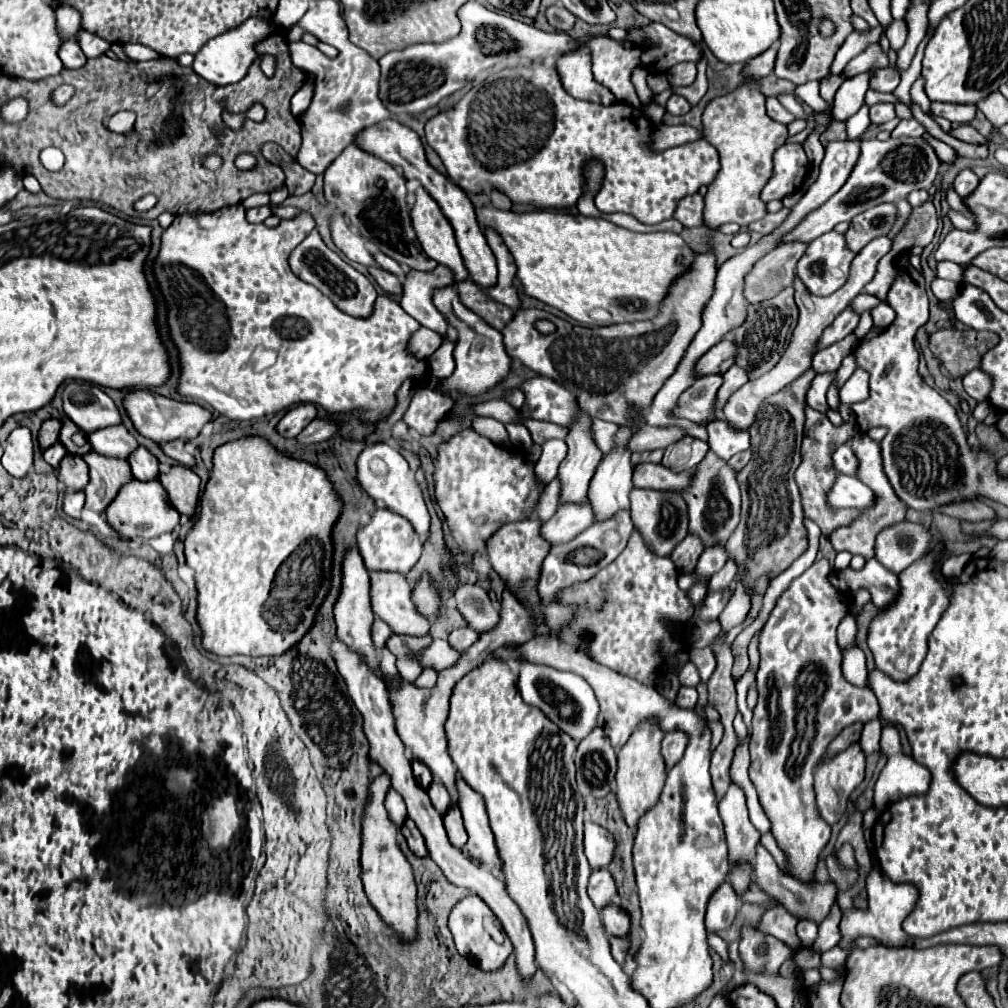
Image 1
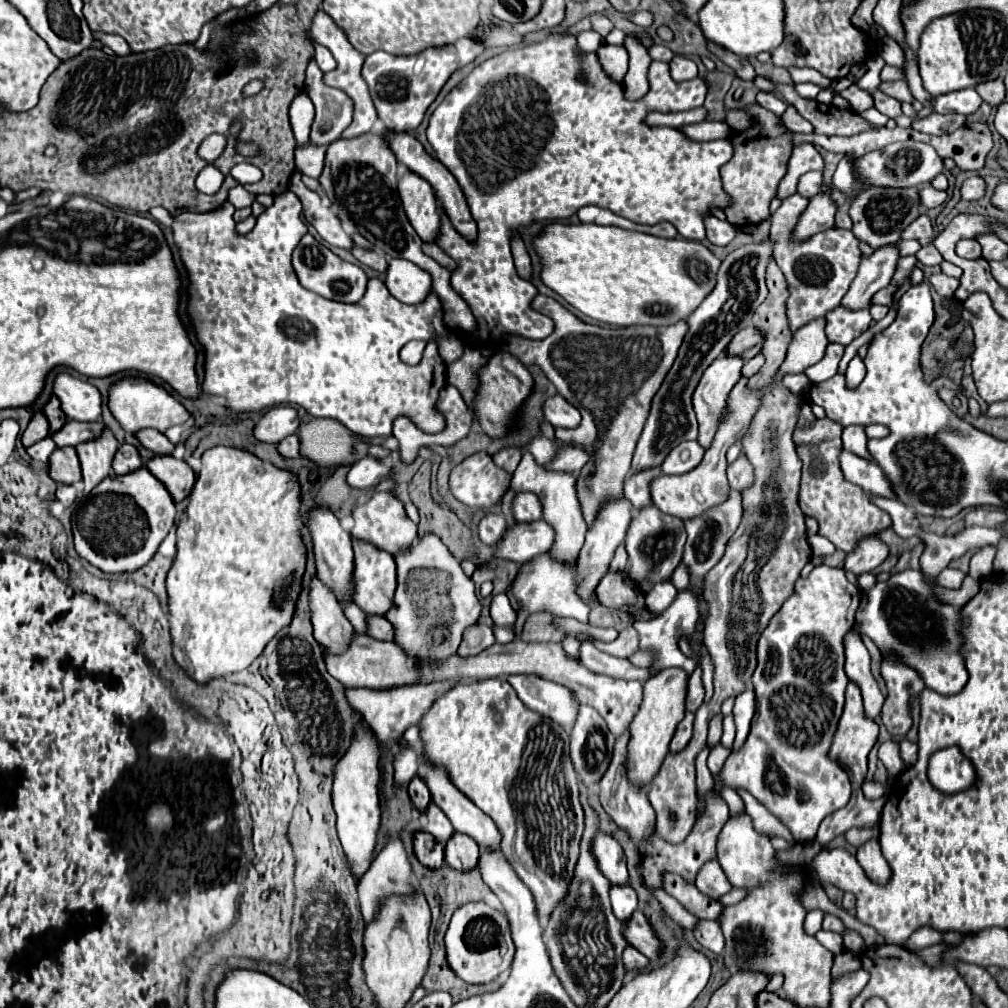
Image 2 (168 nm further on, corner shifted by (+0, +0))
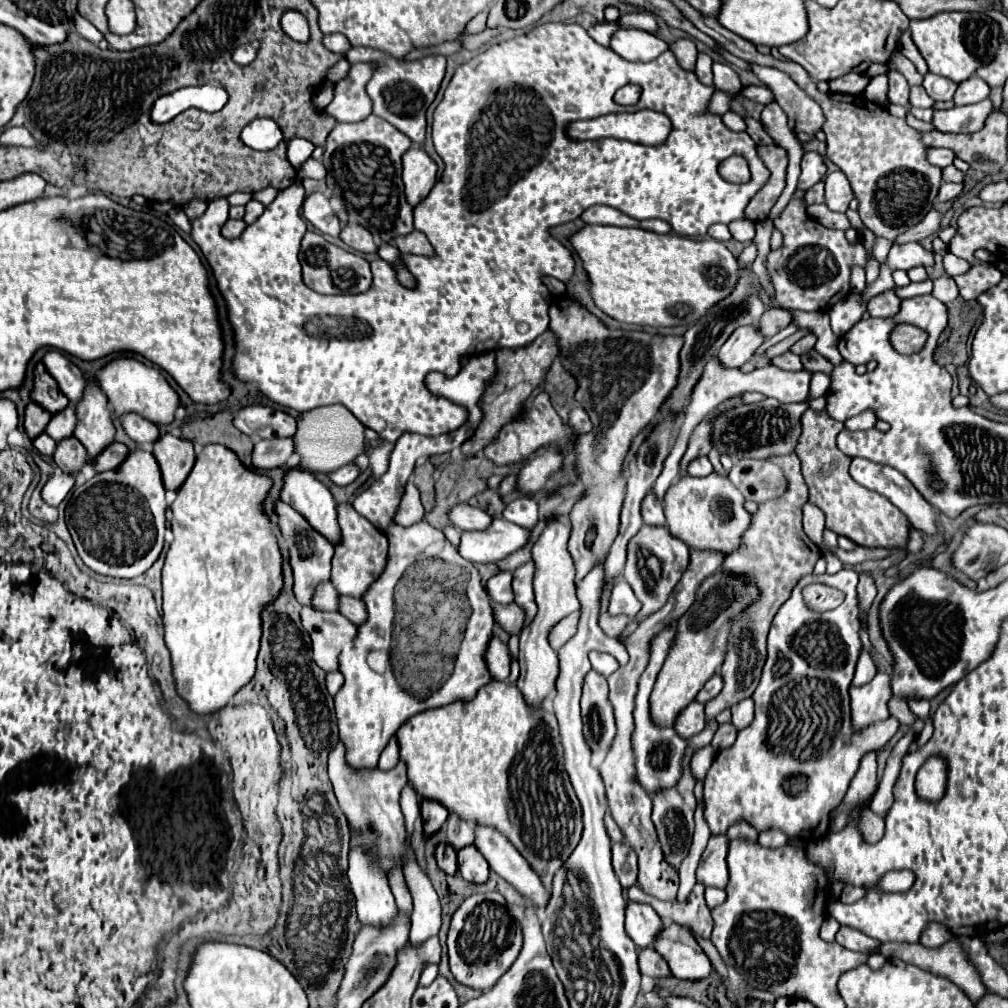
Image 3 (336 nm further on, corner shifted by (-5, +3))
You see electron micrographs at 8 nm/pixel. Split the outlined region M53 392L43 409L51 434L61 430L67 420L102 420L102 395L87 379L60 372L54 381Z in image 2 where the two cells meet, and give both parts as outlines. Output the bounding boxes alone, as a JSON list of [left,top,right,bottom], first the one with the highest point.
[[53,372,102,422],[43,394,67,434]]

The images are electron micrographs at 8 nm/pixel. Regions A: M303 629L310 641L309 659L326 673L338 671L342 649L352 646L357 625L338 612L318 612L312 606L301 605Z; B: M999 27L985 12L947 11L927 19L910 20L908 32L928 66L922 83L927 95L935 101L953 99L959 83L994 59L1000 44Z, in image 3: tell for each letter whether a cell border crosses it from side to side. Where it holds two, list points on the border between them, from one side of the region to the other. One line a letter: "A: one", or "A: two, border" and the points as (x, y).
A: one
B: two, border (928, 72), (931, 71), (948, 77), (958, 84)

